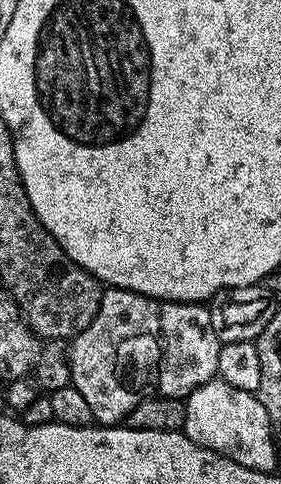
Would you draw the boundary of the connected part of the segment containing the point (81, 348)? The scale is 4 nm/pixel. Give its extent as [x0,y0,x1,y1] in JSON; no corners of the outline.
[66,286,221,426]

